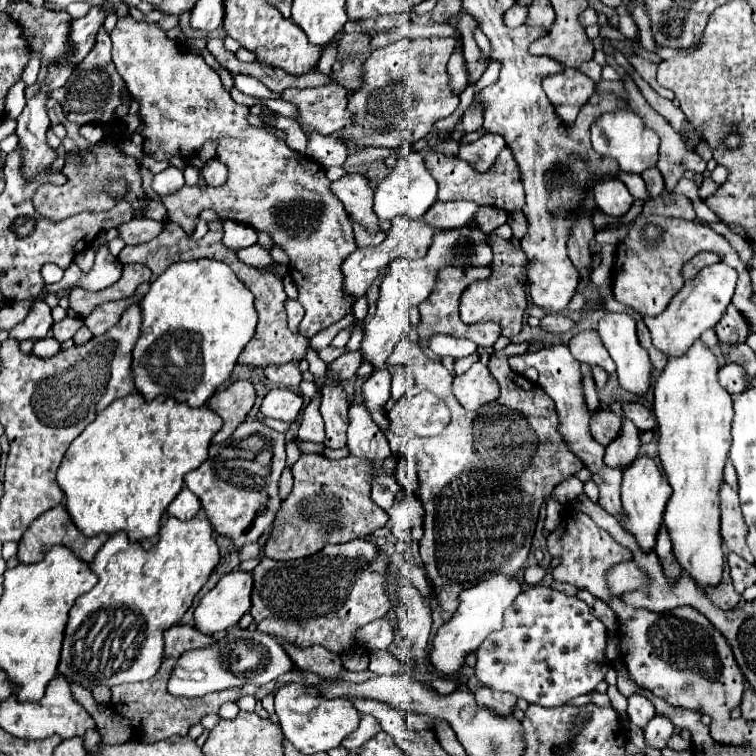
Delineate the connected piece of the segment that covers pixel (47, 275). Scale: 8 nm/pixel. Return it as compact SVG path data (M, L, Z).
M44 265L42 267L42 277L44 281L50 285L50 283L58 283L62 279L64 271L58 267L58 265Z

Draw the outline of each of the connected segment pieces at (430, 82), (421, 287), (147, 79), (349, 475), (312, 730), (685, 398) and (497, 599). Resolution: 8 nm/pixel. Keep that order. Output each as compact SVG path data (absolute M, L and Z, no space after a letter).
M416 37L400 39L372 51L364 63L364 85L348 99L354 121L330 137L340 139L348 151L366 147L396 149L402 145L414 145L418 139L426 137L432 125L452 115L460 103L460 99L450 93L446 73L446 63L454 51L454 45L456 41L452 37Z
M458 227L458 229L446 229L446 231L436 231L430 249L422 259L410 261L396 257L388 269L386 275L380 283L380 299L376 303L376 313L374 317L364 325L364 341L360 347L362 359L370 361L376 369L386 369L386 359L394 351L394 345L400 341L400 335L408 329L408 311L414 305L420 305L430 297L438 273L444 267L450 265L474 265L474 267L490 267L494 259L492 247L488 243L488 233L484 233L480 227Z
M132 17L118 19L116 27L110 33L112 37L112 59L122 75L128 91L140 105L140 117L144 123L141 135L144 138L143 151L157 160L168 160L171 157L182 159L190 158L200 153L202 145L206 141L216 141L216 159L223 162L230 173L226 185L220 189L212 187L182 187L174 195L162 197L162 203L166 205L168 219L180 225L188 235L192 235L196 227L196 215L204 209L212 209L222 219L232 219L244 225L250 225L258 231L268 231L272 235L272 241L280 245L288 257L290 257L290 275L298 289L298 303L304 307L306 315L298 327L300 335L314 337L318 331L330 327L332 323L340 321L348 307L342 293L342 261L354 251L354 235L352 225L348 219L348 213L344 211L344 205L338 197L334 197L328 189L330 179L326 177L326 171L316 161L308 159L302 153L292 151L286 143L278 141L270 133L252 127L248 123L248 111L244 105L238 105L232 101L228 91L222 87L222 81L216 71L212 71L206 61L196 55L180 49L180 43L170 39L166 31L158 23L138 23Z
M318 453L300 455L300 459L292 465L294 487L276 513L272 533L264 545L264 555L282 561L300 559L318 553L328 543L346 543L368 537L376 529L384 527L388 513L372 501L370 487L374 477L392 475L396 463L398 459L394 455L382 461L368 461L354 455L338 461Z
M298 683L284 685L276 691L276 715L284 737L304 755L318 751L330 751L342 745L344 737L358 729L358 711L347 698L327 699L318 695L314 689L306 689Z
M700 339L682 357L666 357L666 367L654 381L654 413L658 419L658 449L660 459L672 487L672 497L666 503L664 523L674 543L674 553L684 571L700 585L716 585L722 577L722 537L720 537L720 509L718 489L722 485L722 469L730 451L730 423L732 423L732 395L718 383L718 359Z
M506 575L490 577L478 585L462 591L460 593L460 605L458 605L456 613L452 615L452 619L446 625L442 625L438 629L438 635L434 637L434 643L432 643L432 649L428 655L430 663L444 675L458 673L458 669L464 665L466 653L476 651L492 631L502 627L506 607L512 605L512 601L518 597L520 591L522 591L520 579L518 577L506 577Z

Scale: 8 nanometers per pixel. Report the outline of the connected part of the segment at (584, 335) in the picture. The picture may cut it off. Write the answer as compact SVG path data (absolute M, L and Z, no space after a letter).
M580 331L578 335L574 335L568 341L568 347L570 347L570 353L576 361L590 365L590 367L598 365L608 373L616 371L616 365L614 365L612 357L608 355L608 351L604 349L604 345L600 343L596 331Z

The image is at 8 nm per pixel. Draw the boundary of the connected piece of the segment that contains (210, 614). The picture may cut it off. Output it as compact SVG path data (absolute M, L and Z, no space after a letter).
M236 569L226 573L218 585L200 599L194 611L194 625L198 631L212 635L236 625L250 609L252 583L252 573L248 571Z

